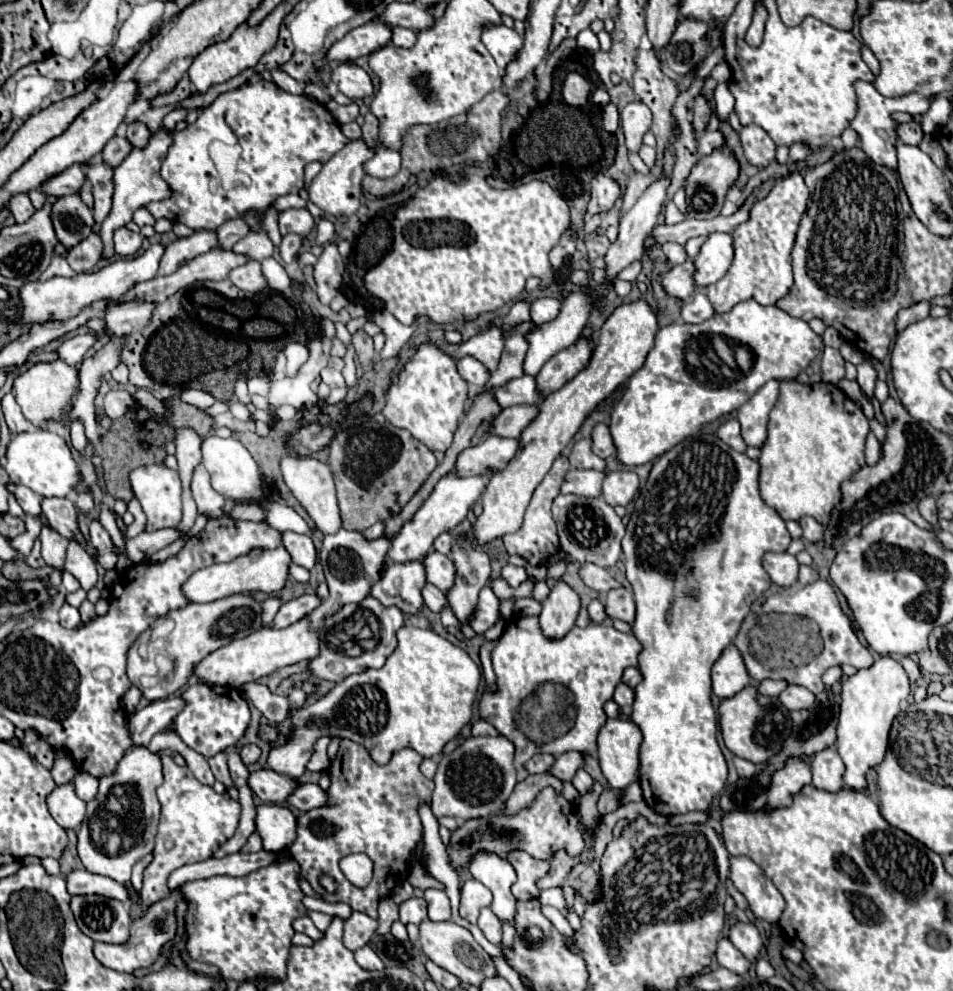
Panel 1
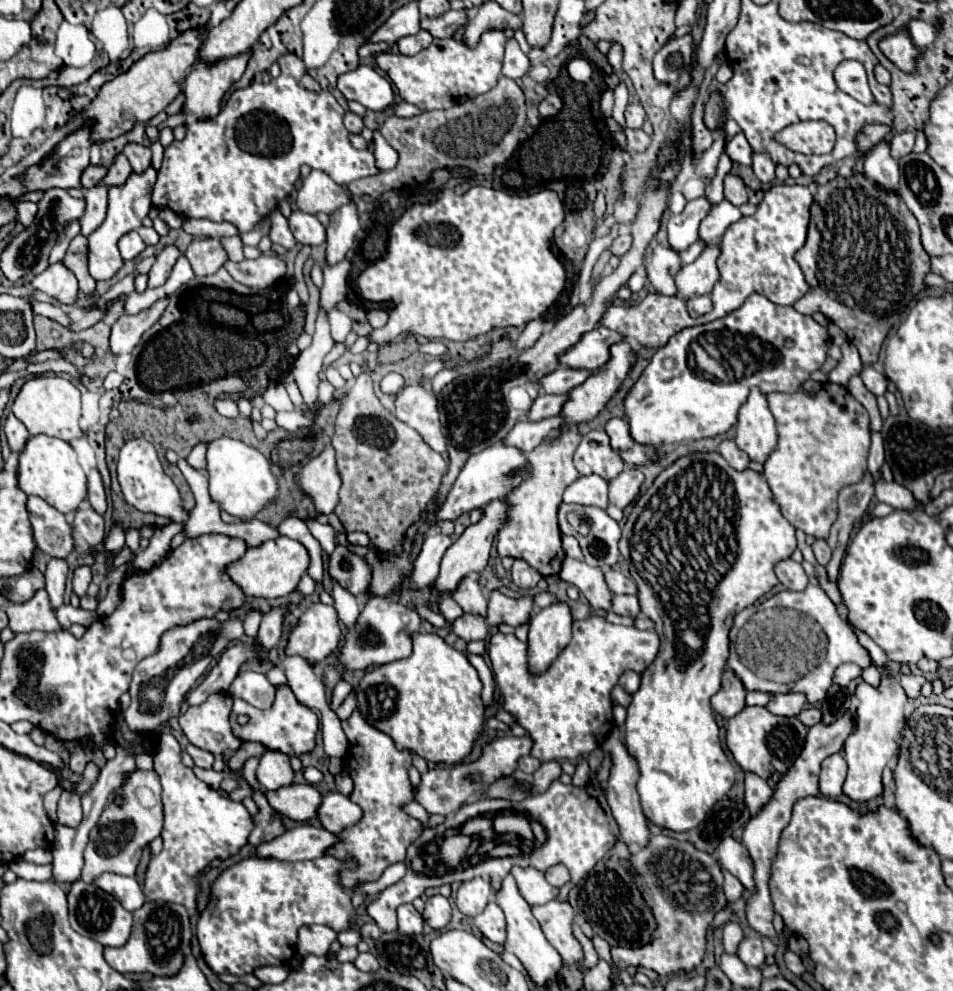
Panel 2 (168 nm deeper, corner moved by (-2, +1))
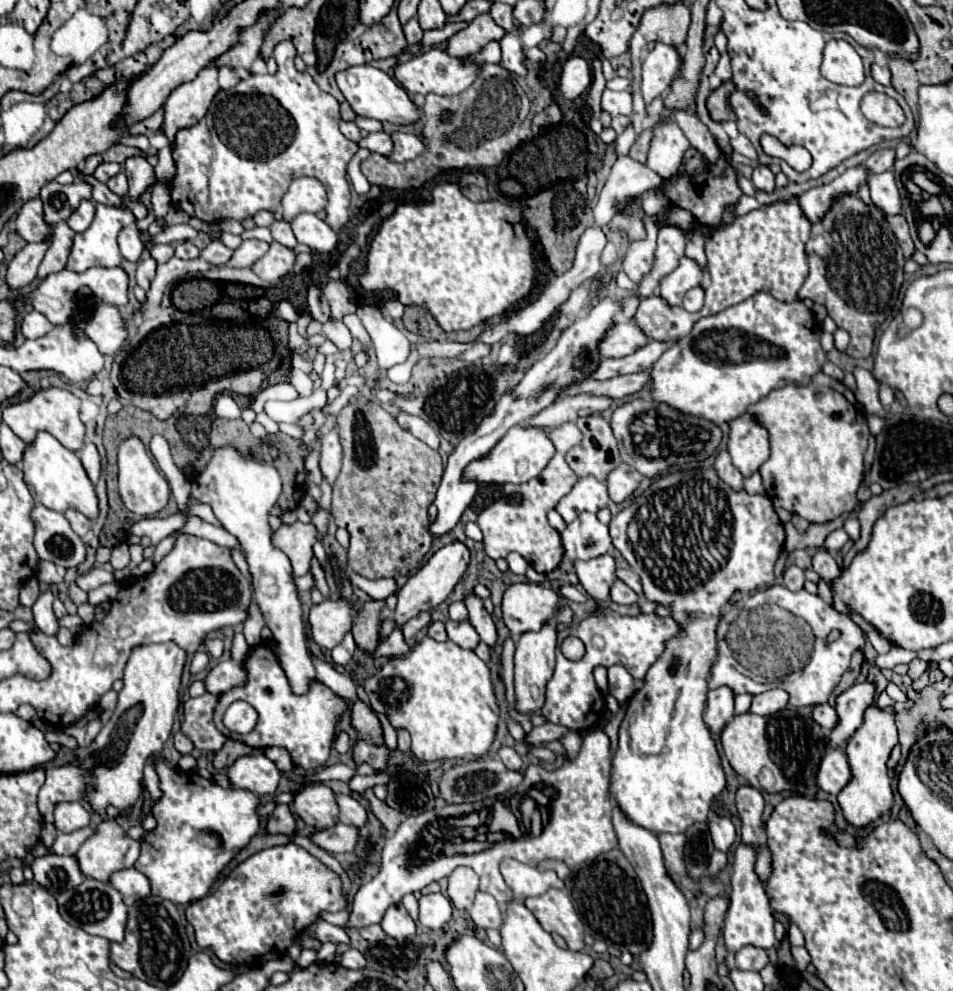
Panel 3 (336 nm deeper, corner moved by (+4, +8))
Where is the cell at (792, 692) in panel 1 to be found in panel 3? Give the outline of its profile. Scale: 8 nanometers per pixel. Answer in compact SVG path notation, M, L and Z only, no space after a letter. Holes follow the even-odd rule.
M772 688L768 692L756 694L752 700L752 712L760 714L760 716L770 716L782 708L786 708L788 704L788 694L782 688Z

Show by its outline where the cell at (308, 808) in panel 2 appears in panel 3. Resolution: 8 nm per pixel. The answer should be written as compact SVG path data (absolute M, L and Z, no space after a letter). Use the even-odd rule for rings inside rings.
M320 782L296 792L292 800L292 810L308 826L314 828L330 828L338 822L334 792Z

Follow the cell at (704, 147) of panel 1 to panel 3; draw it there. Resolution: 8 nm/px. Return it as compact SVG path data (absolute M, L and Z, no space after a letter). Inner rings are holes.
M738 134L736 138L732 138L730 146L732 146L734 152L738 152L738 154L750 158L750 160L756 160L756 150L754 150L754 146L750 144L750 140L744 134Z

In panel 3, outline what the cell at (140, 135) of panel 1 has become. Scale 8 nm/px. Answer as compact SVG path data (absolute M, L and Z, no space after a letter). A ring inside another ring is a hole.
M130 156L126 162L124 162L124 172L128 176L128 182L130 182L130 190L128 190L128 196L132 200L138 200L138 196L150 186L154 184L154 168L146 162L144 156Z

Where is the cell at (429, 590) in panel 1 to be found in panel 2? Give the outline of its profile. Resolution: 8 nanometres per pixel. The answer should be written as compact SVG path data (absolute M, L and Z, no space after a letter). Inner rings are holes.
M442 597L442 601L440 601L440 605L438 605L438 609L440 609L440 613L446 617L446 621L456 621L464 611L462 611L462 607L452 599L452 597Z

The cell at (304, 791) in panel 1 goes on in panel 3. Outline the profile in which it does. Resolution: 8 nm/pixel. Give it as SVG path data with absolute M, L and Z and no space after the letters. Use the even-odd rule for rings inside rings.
M336 794L336 804L338 804L338 820L342 824L350 824L350 826L366 824L366 818L368 818L366 808L350 794Z

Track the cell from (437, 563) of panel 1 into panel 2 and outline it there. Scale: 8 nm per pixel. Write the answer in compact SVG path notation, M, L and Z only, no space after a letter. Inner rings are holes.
M466 577L464 581L460 581L460 589L456 589L456 593L452 593L452 599L466 611L472 615L480 615L486 617L486 607L488 607L488 599L482 593L482 587L478 585L478 579Z

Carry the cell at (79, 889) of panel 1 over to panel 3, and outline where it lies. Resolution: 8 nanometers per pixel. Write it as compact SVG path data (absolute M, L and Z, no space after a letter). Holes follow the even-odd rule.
M136 868L114 872L110 876L110 884L122 894L122 900L126 902L126 906L132 906L136 900L150 894L148 878L142 872L138 872Z

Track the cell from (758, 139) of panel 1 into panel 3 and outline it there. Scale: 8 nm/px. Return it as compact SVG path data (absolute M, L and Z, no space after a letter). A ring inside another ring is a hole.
M756 166L754 174L752 174L752 182L760 190L766 190L766 192L774 190L774 174L768 166Z

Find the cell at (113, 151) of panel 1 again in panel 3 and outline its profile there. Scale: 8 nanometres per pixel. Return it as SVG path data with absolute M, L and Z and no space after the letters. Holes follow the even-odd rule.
M122 172L122 174L116 174L114 178L110 178L108 182L108 188L114 192L114 194L118 194L118 196L124 196L126 192L128 192L128 180L126 180L126 174Z

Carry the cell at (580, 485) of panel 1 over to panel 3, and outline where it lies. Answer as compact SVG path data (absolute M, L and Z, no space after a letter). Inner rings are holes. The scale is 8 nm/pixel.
M580 478L574 488L570 490L570 494L566 494L556 510L558 514L564 518L566 524L570 524L580 512L588 510L588 512L598 512L600 508L604 508L608 504L608 492L606 492L606 484L596 480L596 478Z

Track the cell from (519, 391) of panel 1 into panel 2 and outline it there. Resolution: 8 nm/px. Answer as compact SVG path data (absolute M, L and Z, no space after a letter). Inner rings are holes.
M562 365L560 369L556 369L556 373L550 373L548 377L544 377L544 381L540 381L540 385L542 385L544 393L568 393L574 387L582 385L594 373L596 371L572 369L572 367Z

